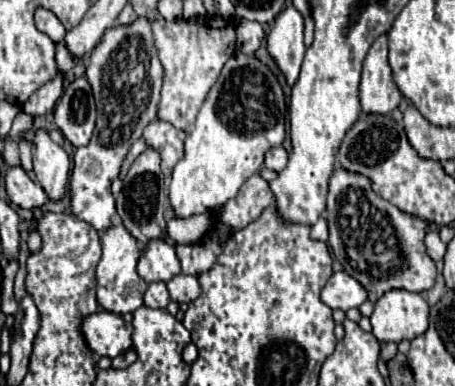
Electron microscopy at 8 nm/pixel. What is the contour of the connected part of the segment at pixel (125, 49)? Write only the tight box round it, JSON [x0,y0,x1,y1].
[69,17,163,231]

